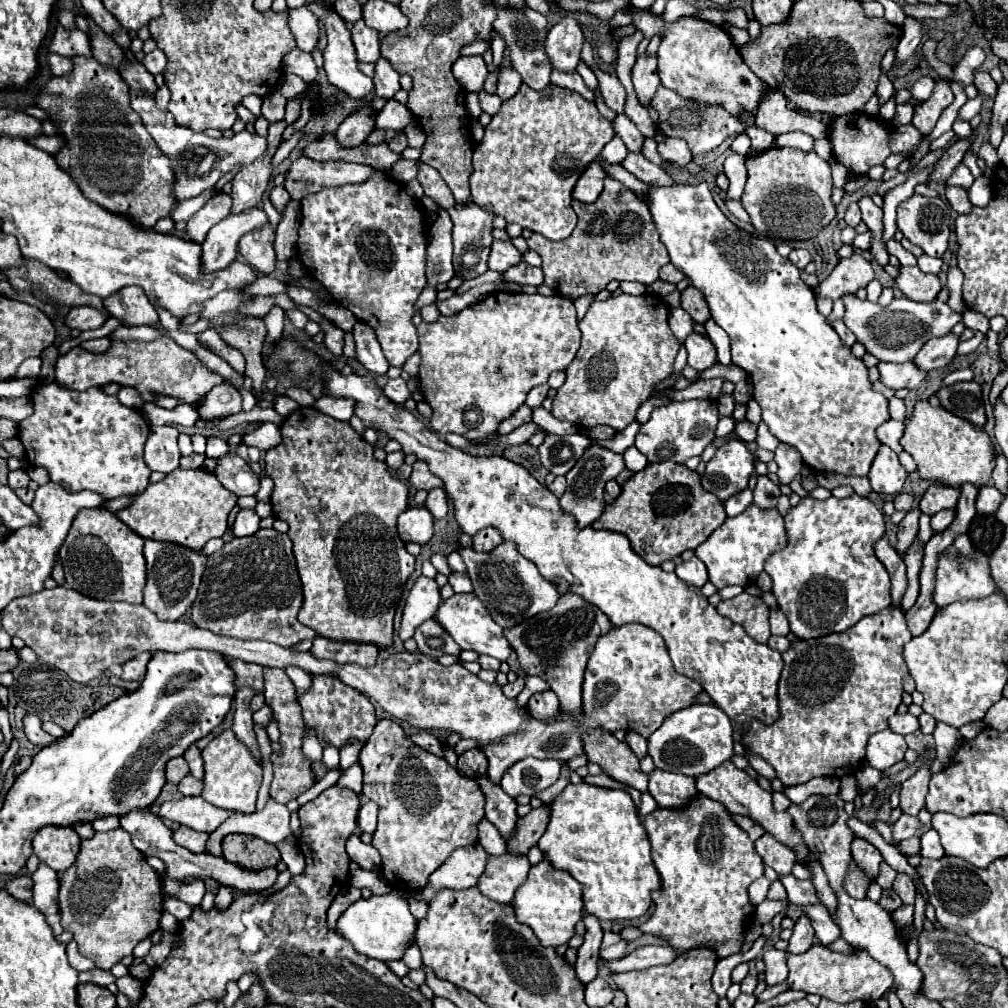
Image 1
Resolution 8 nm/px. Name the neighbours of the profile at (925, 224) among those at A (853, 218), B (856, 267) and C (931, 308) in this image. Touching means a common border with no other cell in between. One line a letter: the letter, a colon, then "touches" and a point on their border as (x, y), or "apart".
A: apart
B: apart
C: apart

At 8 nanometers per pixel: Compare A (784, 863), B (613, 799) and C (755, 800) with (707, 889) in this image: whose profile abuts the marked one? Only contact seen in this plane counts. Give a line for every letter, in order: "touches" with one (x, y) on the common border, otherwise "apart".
A: touches (758, 853)
B: touches (651, 858)
C: touches (717, 801)

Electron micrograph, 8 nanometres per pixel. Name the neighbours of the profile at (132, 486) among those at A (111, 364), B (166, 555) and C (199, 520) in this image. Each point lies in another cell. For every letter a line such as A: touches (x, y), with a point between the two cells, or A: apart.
A: touches (76, 389)
B: apart
C: touches (143, 490)

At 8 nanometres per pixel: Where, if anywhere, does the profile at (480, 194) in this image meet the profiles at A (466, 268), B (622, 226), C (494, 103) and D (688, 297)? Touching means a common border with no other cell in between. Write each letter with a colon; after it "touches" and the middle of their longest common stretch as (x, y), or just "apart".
A: touches (483, 208)
B: touches (569, 234)
C: touches (498, 109)
D: apart

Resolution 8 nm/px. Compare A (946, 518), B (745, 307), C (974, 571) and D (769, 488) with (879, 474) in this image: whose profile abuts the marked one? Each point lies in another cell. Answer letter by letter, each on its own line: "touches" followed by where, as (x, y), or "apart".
A: apart
B: touches (873, 460)
C: apart
D: apart

